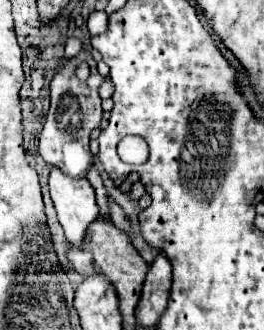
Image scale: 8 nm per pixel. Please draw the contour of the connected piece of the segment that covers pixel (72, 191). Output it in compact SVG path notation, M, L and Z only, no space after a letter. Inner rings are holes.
M51 167L49 189L67 241L75 247L81 247L89 223L93 223L99 215L95 189L85 177L73 179L55 167Z

